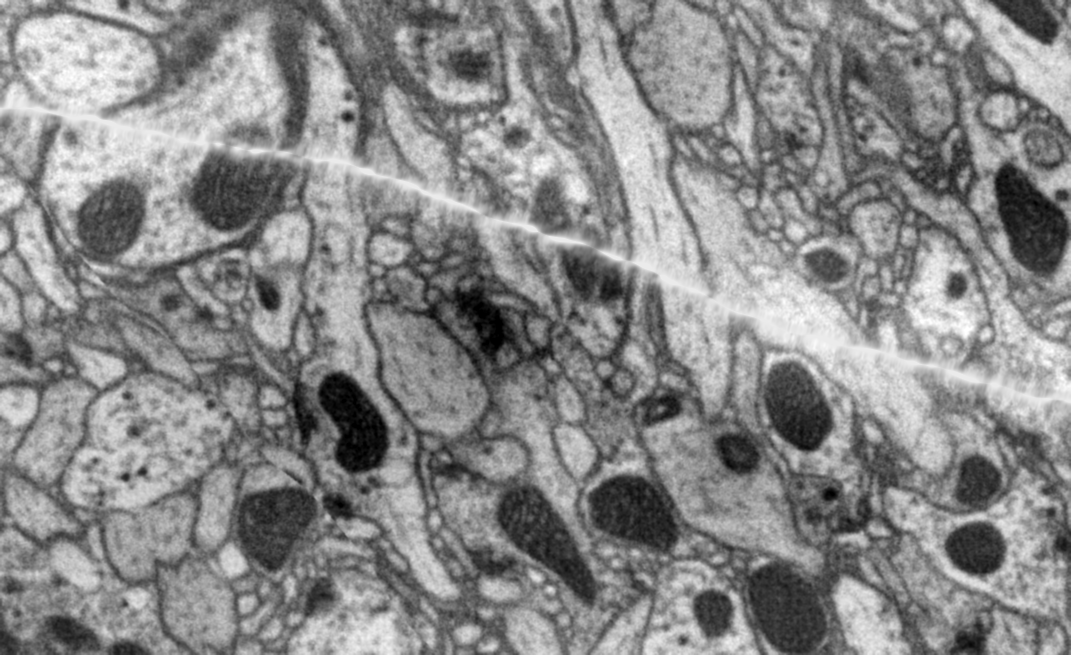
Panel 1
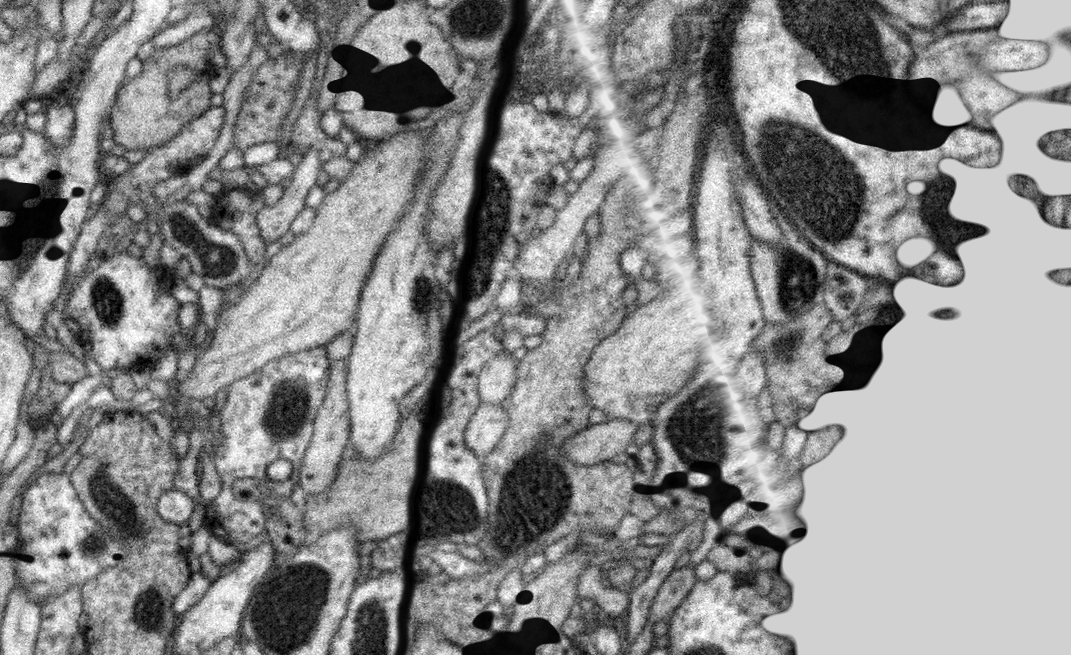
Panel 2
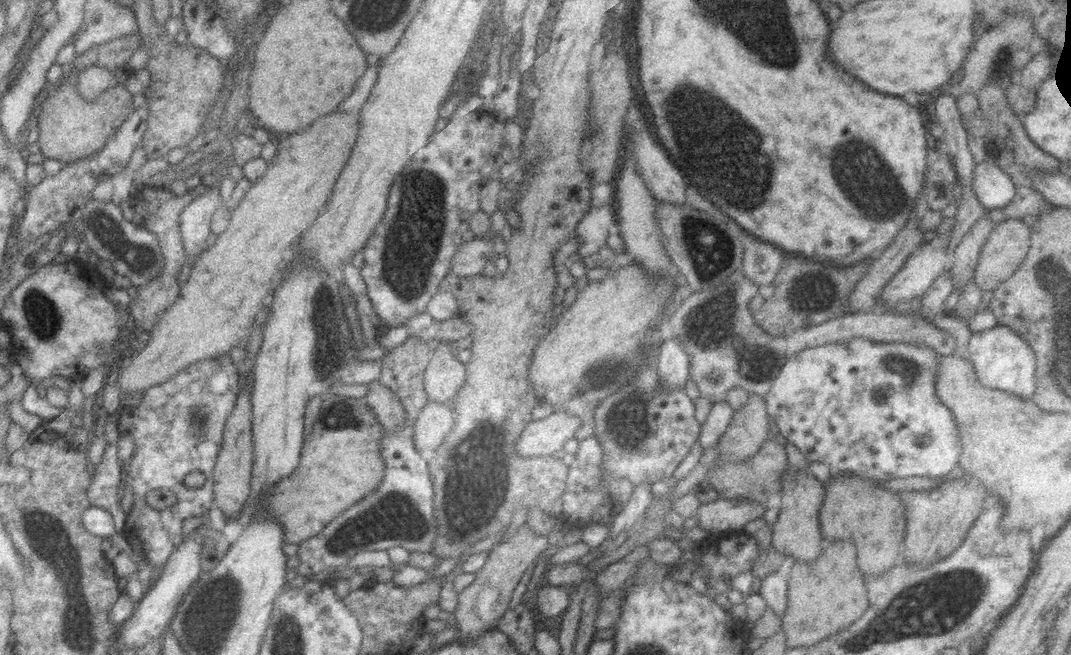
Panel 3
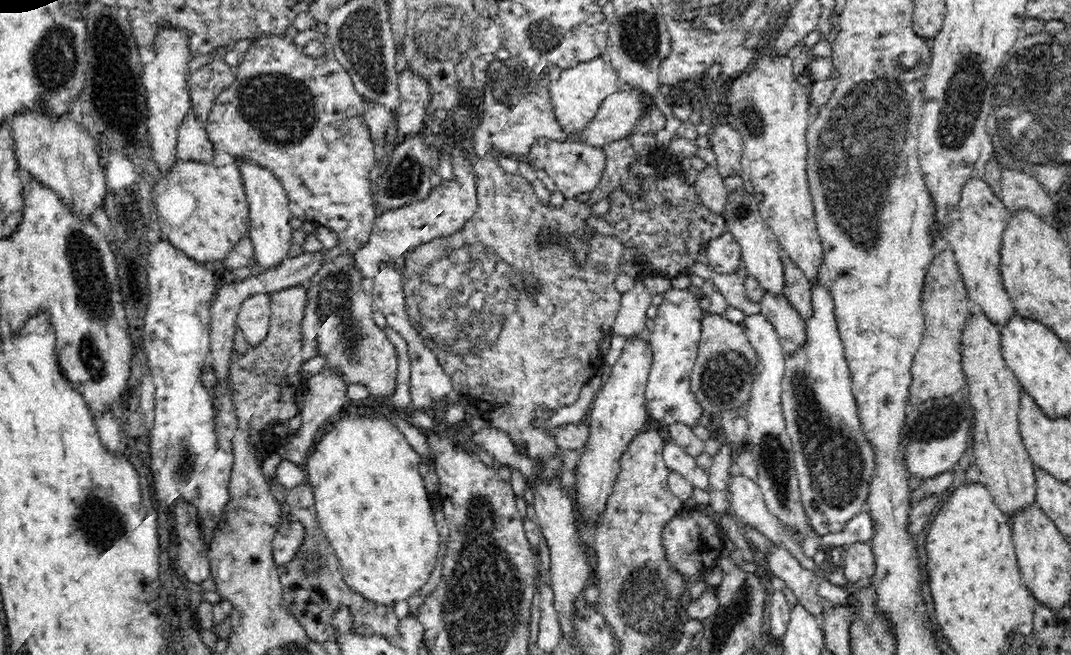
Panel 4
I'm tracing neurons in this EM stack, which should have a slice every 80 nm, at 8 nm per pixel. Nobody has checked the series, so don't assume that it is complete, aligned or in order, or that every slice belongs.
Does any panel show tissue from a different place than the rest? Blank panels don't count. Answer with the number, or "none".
4

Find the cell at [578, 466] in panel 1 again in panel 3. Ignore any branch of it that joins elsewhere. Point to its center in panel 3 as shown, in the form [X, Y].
[436, 420]

